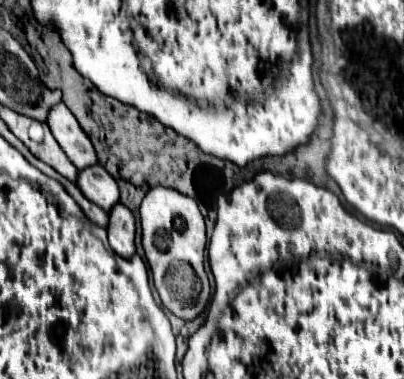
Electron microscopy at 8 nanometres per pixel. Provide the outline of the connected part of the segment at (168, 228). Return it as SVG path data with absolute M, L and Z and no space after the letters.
M156 186L148 190L140 204L142 246L154 274L154 286L164 308L182 320L194 320L212 300L210 276L206 272L206 224L198 202L174 188Z

